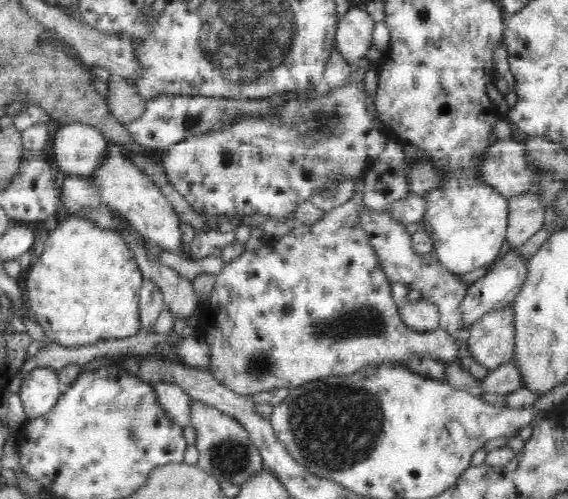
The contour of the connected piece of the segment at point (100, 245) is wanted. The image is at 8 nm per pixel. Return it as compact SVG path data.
M70 215L52 233L48 233L44 253L29 267L25 289L28 293L30 315L41 325L45 336L66 347L132 337L142 331L139 289L143 279L134 254L118 231L102 228L86 218Z

